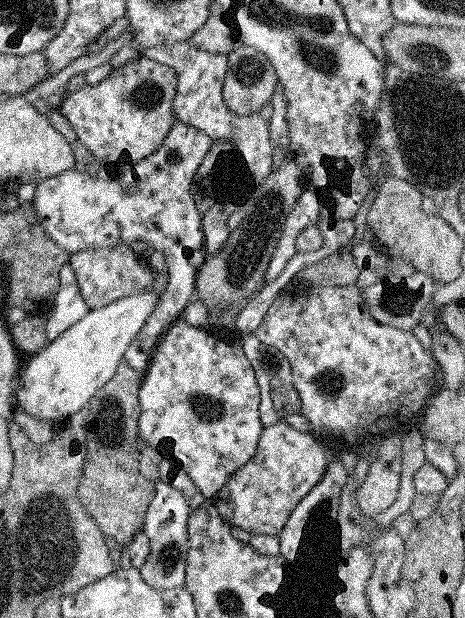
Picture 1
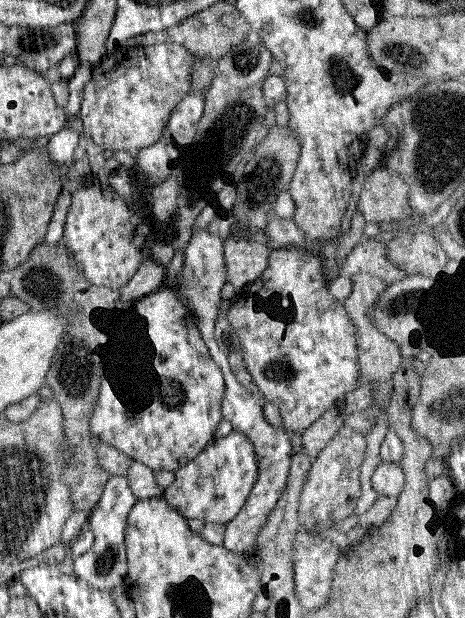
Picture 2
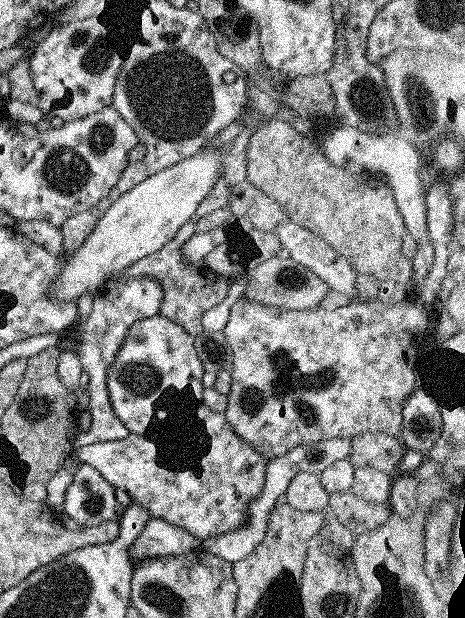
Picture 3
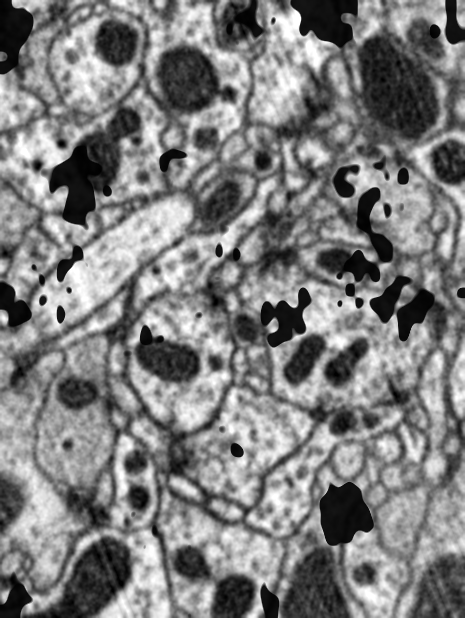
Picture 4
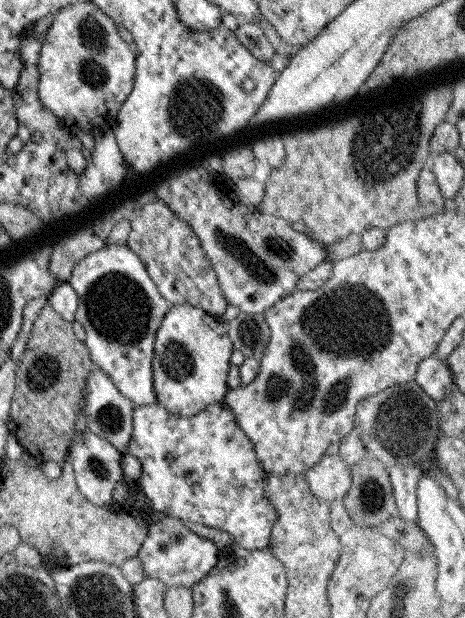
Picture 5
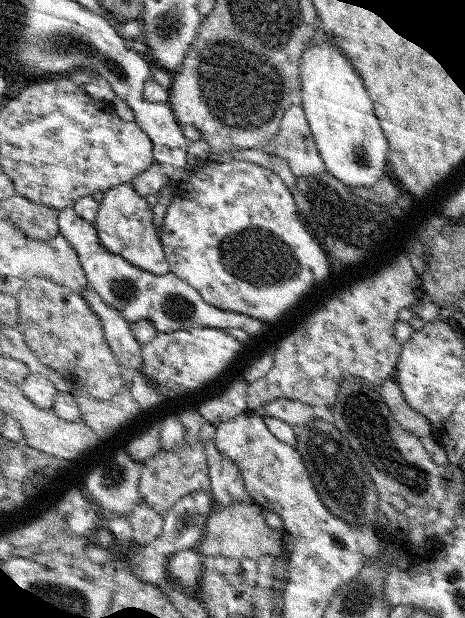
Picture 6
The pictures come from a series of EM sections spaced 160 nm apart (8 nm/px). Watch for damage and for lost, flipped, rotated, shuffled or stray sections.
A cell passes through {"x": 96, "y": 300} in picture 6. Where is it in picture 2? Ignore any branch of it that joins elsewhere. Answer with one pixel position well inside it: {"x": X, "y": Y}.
{"x": 271, "y": 556}

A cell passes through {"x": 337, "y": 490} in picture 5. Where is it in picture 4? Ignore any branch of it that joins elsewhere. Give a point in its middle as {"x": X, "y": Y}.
{"x": 347, "y": 459}

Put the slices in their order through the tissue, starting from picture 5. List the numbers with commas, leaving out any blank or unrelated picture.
5, 3, 4, 1, 2, 6

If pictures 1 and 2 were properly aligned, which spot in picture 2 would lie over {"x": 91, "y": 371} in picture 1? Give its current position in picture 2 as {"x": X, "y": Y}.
{"x": 57, "y": 344}

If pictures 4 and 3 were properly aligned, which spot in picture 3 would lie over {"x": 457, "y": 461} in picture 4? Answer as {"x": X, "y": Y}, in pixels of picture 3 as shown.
{"x": 422, "y": 490}

